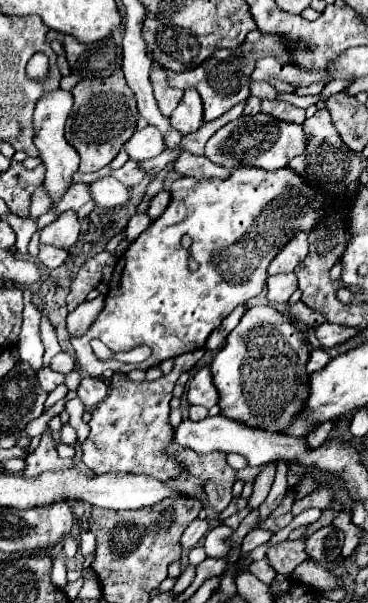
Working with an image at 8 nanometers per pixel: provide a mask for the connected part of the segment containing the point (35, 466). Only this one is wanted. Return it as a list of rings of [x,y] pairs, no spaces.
[[[48,427],[40,437],[40,445],[36,447],[36,451],[32,455],[26,457],[25,463],[24,477],[36,477],[42,471],[72,467],[73,458],[60,459],[58,457],[56,445],[54,445],[54,439],[52,439],[52,429]]]

